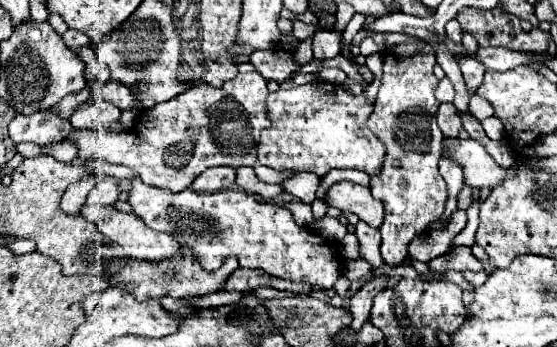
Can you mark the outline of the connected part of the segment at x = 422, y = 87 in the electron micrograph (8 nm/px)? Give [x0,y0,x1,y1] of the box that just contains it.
[366,39,448,267]

